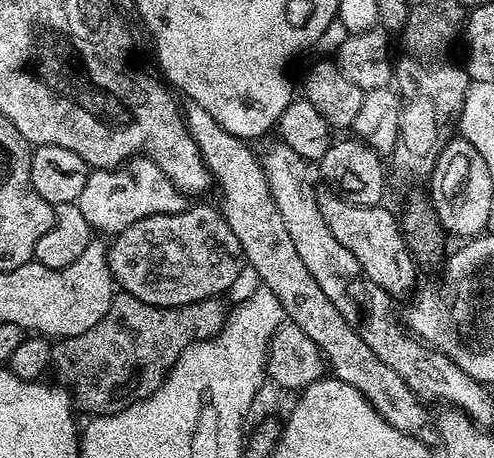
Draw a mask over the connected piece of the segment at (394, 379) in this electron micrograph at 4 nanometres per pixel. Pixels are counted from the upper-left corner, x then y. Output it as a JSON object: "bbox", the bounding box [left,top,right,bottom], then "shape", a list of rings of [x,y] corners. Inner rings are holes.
{"bbox":[182,104,434,442],"shape":[[[189,104],[187,108],[182,113],[184,124],[188,126],[194,143],[198,143],[198,151],[206,163],[208,173],[212,176],[215,188],[220,188],[219,211],[226,219],[226,223],[230,223],[230,231],[234,231],[234,235],[238,235],[238,243],[244,252],[247,268],[253,269],[260,276],[259,284],[263,288],[274,291],[274,295],[278,295],[278,303],[282,303],[285,318],[291,324],[297,325],[306,335],[310,335],[310,339],[314,339],[314,343],[324,352],[324,360],[331,376],[362,391],[364,398],[384,416],[386,423],[398,427],[398,431],[416,437],[422,442],[431,442],[431,437],[432,440],[434,437],[434,421],[430,413],[428,417],[427,411],[424,410],[425,402],[416,396],[416,392],[404,382],[402,375],[398,375],[398,371],[394,371],[394,367],[390,367],[386,363],[382,363],[382,359],[378,359],[376,352],[364,342],[357,326],[342,319],[338,307],[334,307],[334,303],[330,303],[330,299],[326,299],[322,287],[318,287],[318,279],[314,279],[314,275],[310,275],[310,271],[306,271],[306,263],[302,263],[298,250],[294,247],[294,242],[291,241],[290,235],[286,231],[286,223],[282,223],[282,215],[278,212],[278,207],[270,195],[261,158],[257,154],[256,157],[252,154],[252,149],[248,146],[251,144],[243,137],[230,135],[230,131],[223,129],[218,123],[218,119],[214,119],[214,115],[210,115],[210,111],[202,111],[202,107],[194,104]]]}

